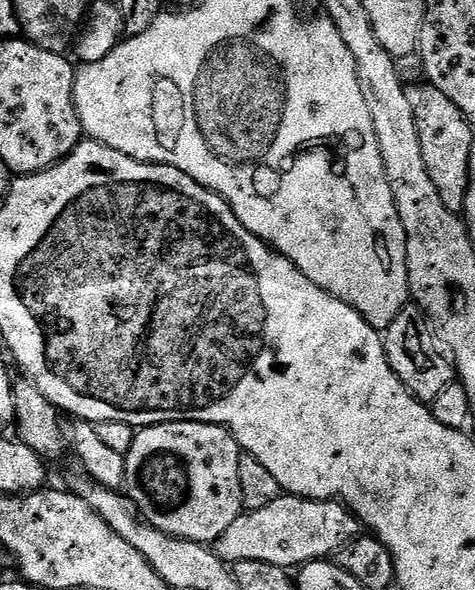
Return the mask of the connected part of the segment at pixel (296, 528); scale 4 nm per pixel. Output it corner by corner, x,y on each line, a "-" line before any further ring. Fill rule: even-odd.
285,493
266,508
242,512
214,544
223,562
261,562
301,568
308,562
331,559
361,537
362,523
343,502
319,502
-
333,554
333,555
332,555

